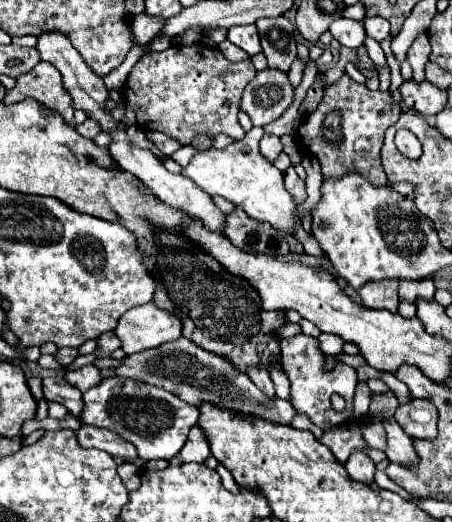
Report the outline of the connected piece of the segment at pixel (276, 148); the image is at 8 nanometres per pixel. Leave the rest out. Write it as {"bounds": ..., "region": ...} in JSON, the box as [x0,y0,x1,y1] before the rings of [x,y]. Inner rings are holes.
{"bounds":[261,135,281,161],"region":[[[263,135],[261,139],[261,153],[269,159],[269,161],[275,161],[281,153],[281,141],[277,135]]]}

